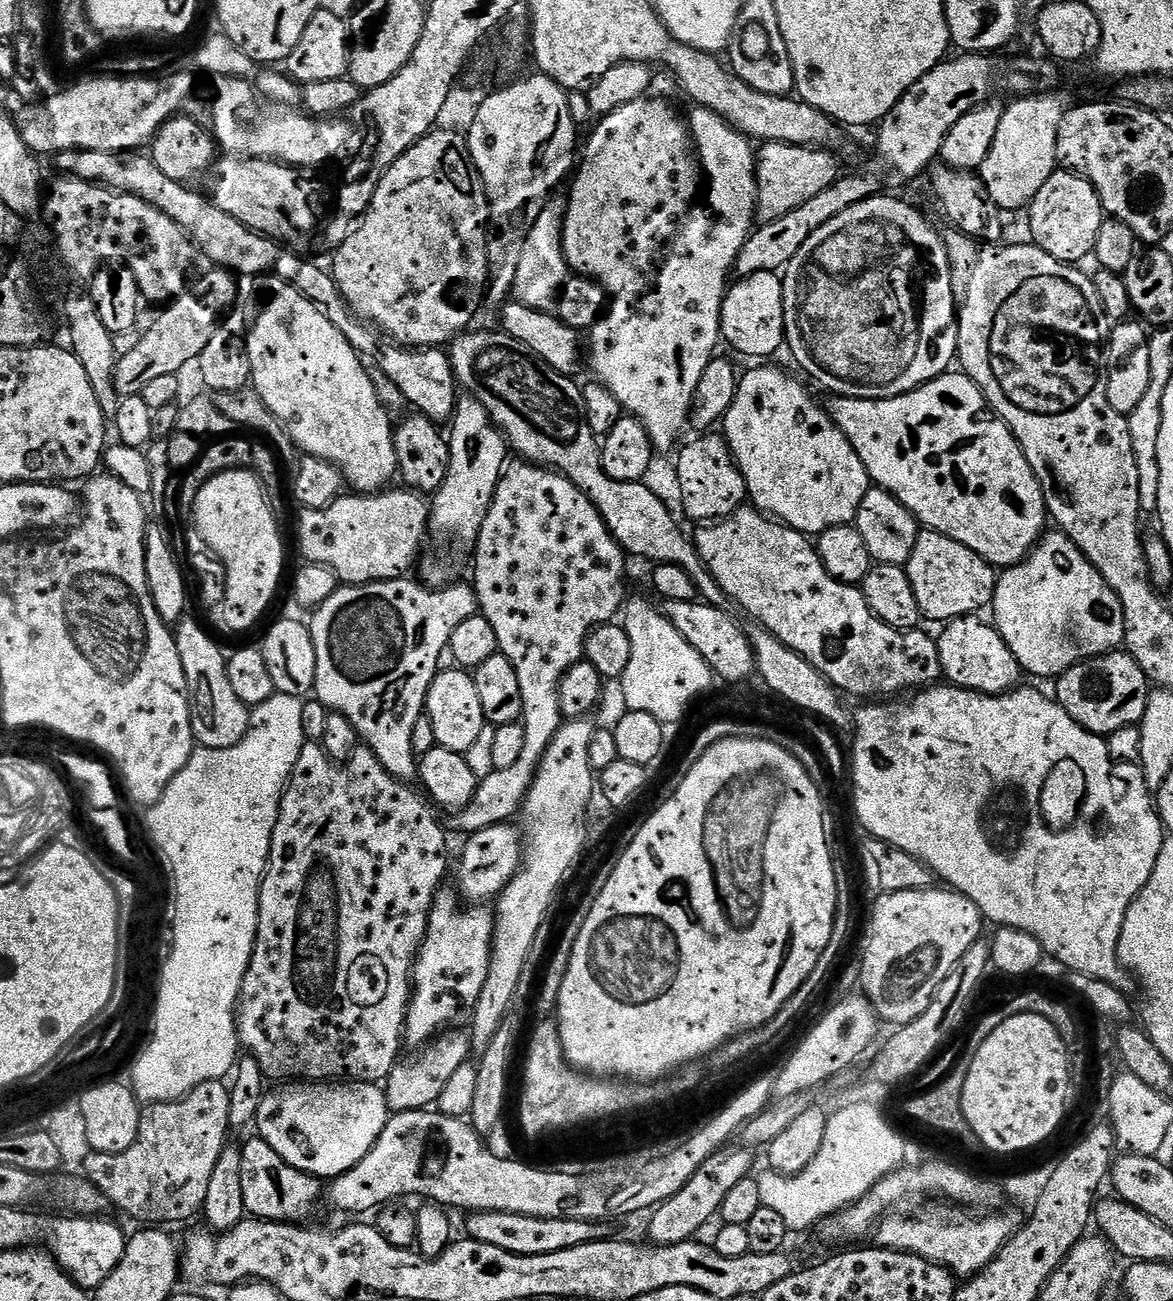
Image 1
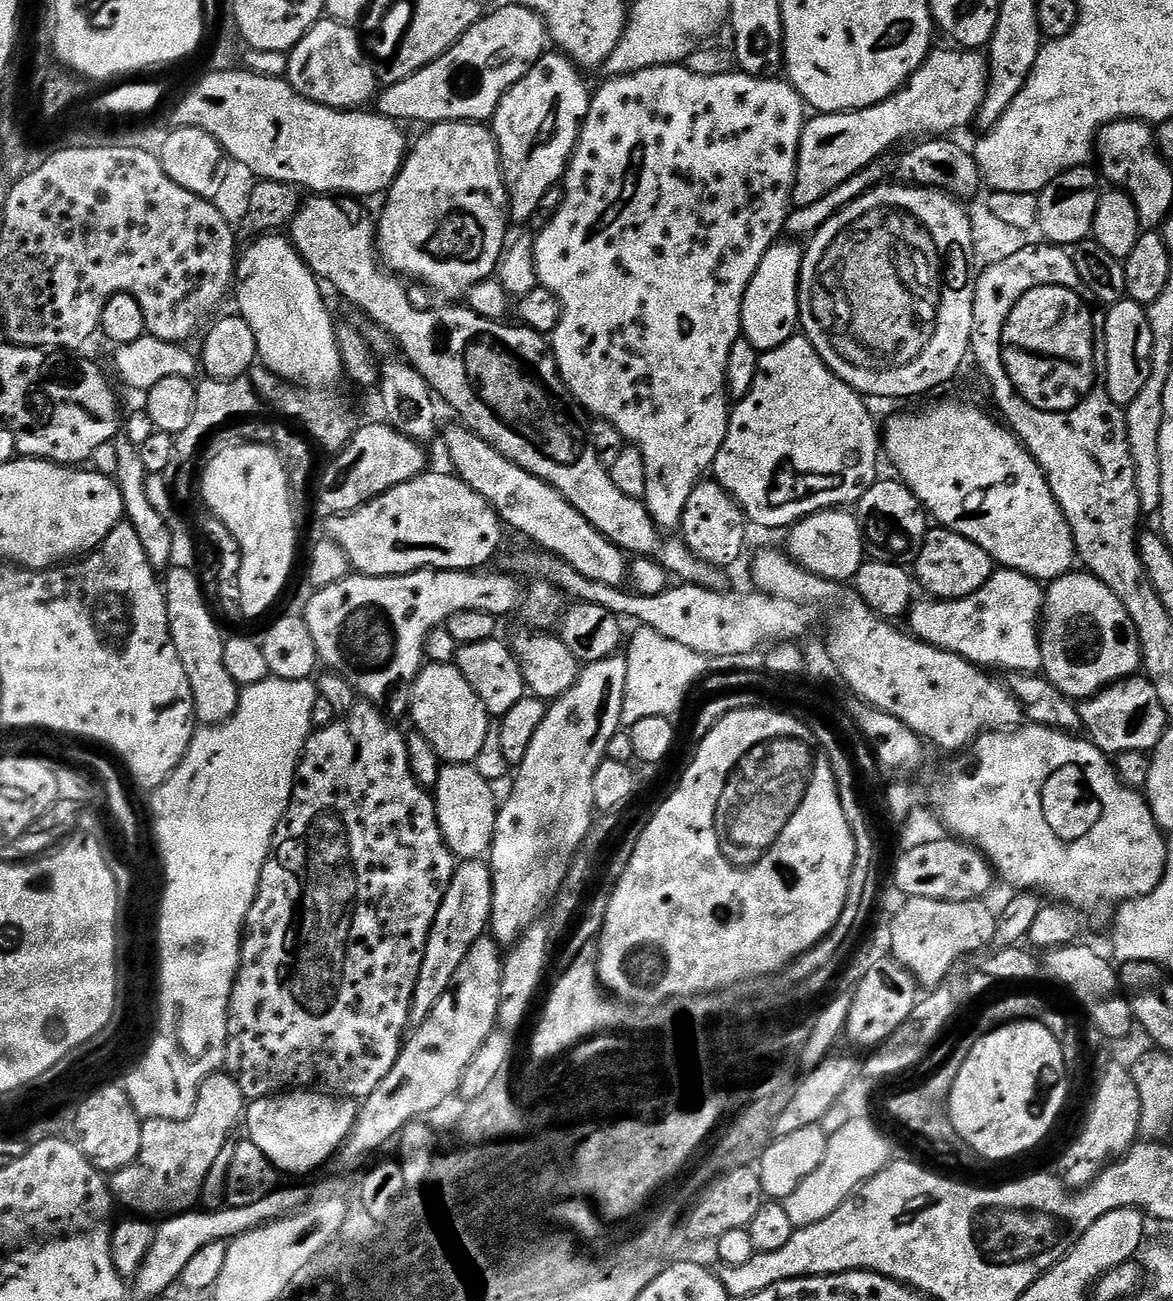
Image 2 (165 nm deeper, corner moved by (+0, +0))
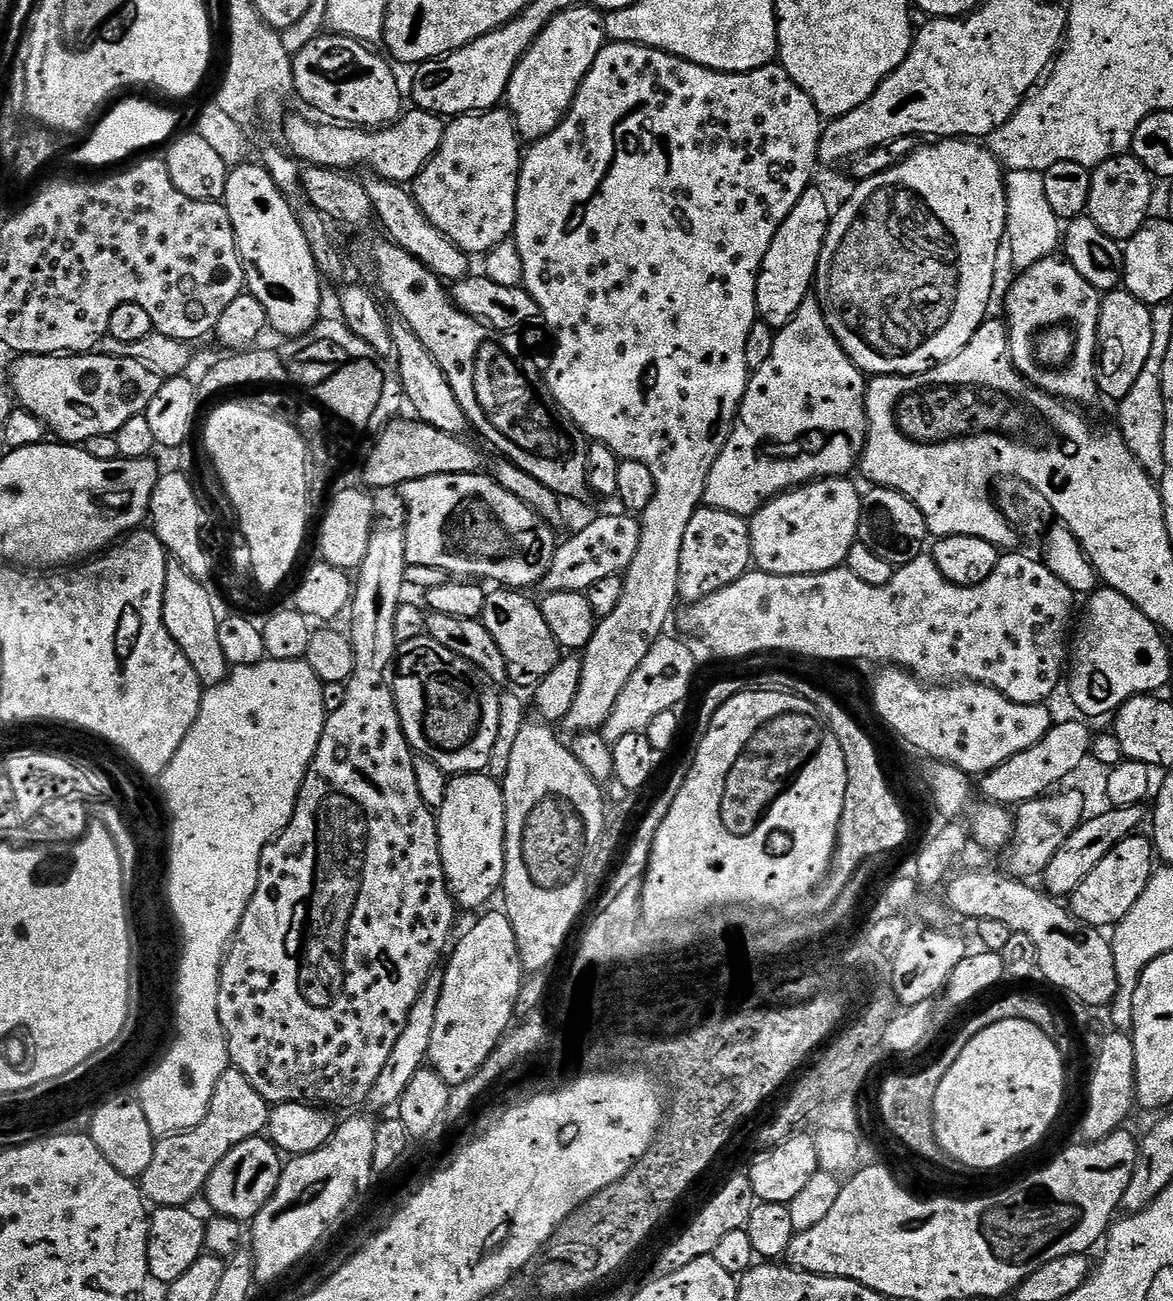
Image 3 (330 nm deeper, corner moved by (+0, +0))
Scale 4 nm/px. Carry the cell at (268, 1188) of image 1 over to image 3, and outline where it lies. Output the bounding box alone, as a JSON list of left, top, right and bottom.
[206,1135,284,1222]

